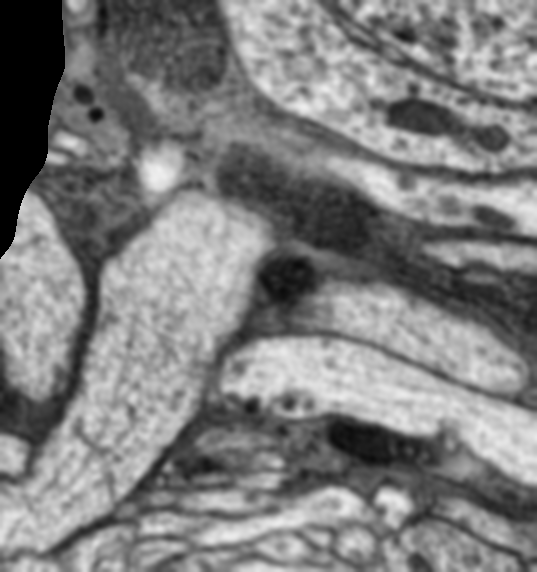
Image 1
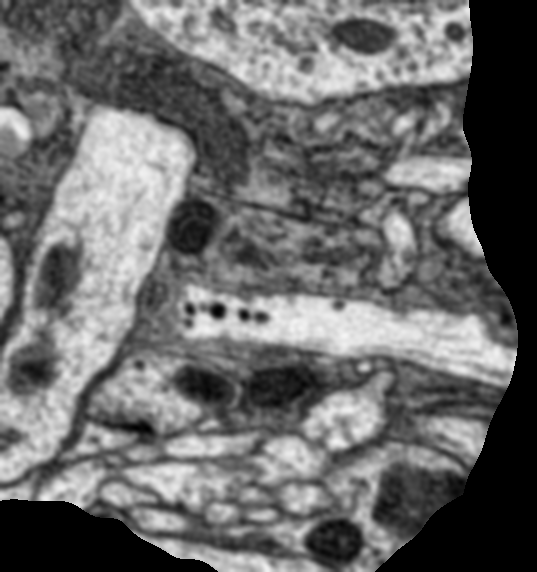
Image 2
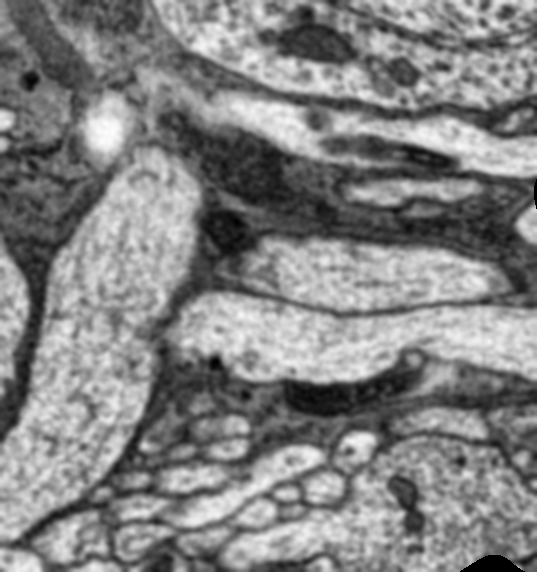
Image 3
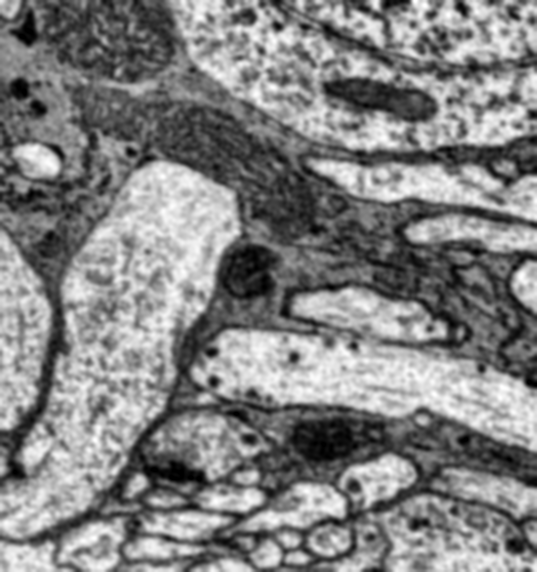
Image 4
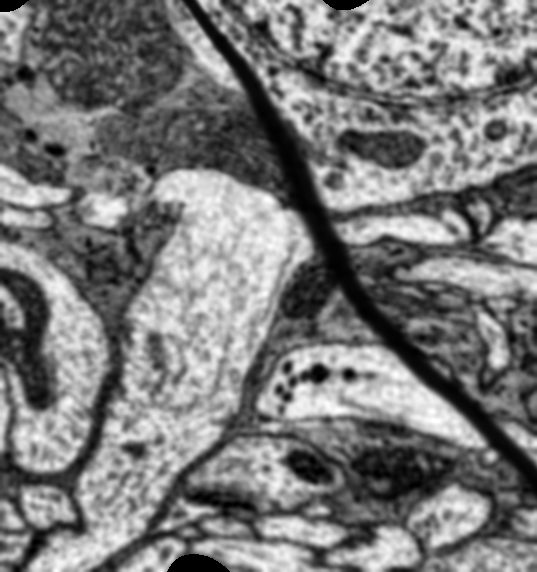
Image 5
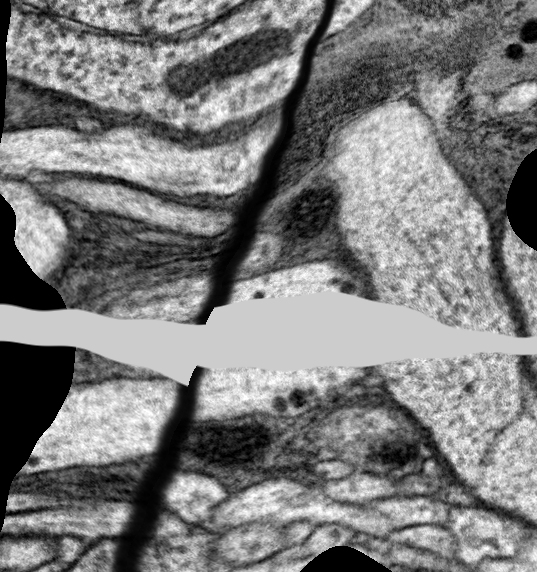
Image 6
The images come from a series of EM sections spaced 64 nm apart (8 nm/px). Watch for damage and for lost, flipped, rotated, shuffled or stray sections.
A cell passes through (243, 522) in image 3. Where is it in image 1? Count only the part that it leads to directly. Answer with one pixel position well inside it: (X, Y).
(288, 548)

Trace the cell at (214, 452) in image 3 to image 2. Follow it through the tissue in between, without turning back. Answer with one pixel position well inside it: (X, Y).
(211, 426)

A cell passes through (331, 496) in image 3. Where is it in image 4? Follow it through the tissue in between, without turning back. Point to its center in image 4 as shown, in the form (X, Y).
(328, 540)

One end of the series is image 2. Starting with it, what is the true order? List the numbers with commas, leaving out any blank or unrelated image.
2, 5, 4, 6, 1, 3

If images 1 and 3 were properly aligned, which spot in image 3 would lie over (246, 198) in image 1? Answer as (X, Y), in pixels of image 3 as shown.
(180, 142)

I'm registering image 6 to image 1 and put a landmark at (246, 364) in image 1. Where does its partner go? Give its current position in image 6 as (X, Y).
(340, 283)

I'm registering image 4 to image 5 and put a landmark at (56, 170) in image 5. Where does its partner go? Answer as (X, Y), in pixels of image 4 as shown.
(39, 126)

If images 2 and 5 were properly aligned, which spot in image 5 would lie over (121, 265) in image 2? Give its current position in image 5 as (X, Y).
(231, 351)

